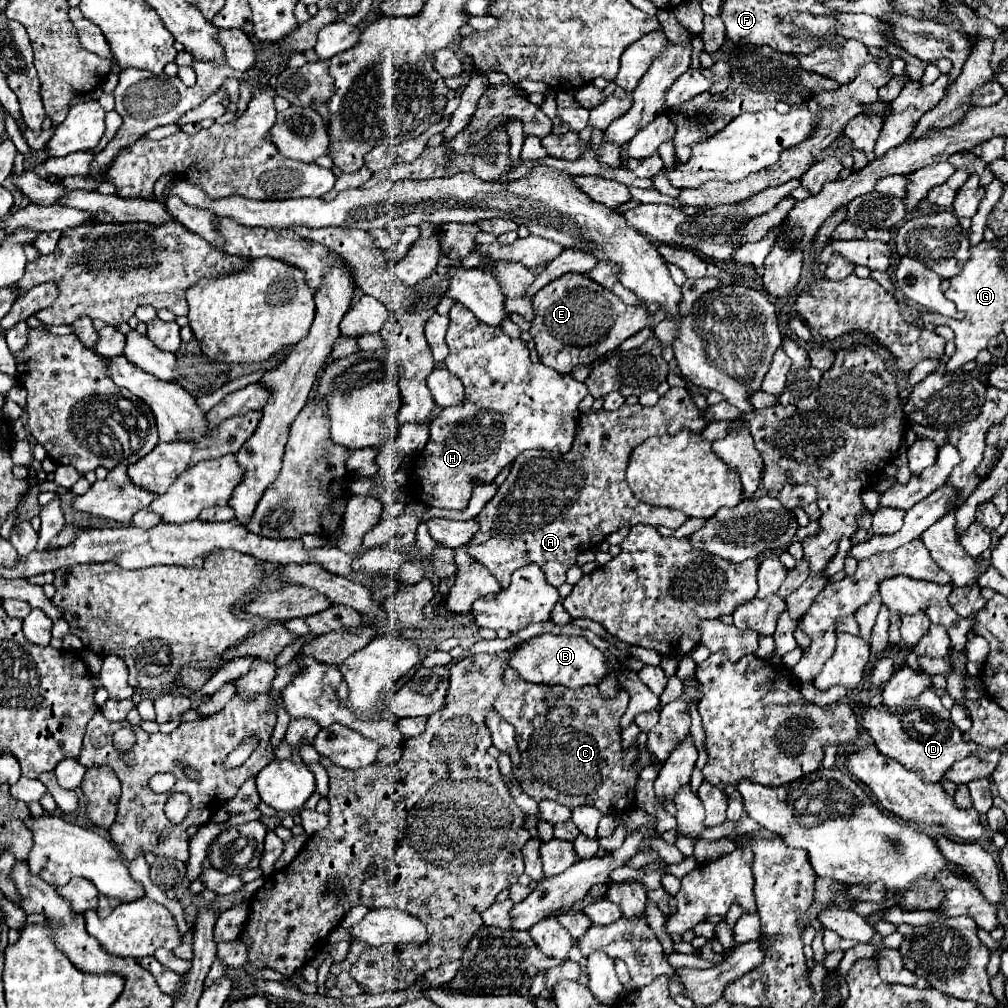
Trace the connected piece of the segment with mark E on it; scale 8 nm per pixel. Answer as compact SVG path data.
M564 273L532 297L534 319L530 335L536 343L540 363L570 373L576 365L594 363L610 355L622 341L644 327L650 327L650 315L640 307L630 307L614 293L588 279L584 273Z

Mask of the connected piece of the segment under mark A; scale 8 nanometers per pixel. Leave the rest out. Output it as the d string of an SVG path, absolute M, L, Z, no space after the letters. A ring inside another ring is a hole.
M670 387L670 391L668 391L664 397L660 397L658 403L652 405L652 407L642 407L640 403L636 403L636 405L622 405L622 407L616 409L616 411L604 411L604 409L602 409L602 411L598 411L598 413L596 413L596 411L590 411L588 415L582 415L582 417L580 417L580 427L582 427L582 431L580 431L580 435L574 439L574 445L572 445L572 449L570 449L568 453L562 455L562 453L544 453L544 451L524 451L524 453L520 453L520 457L516 457L516 461L512 461L510 475L508 475L506 481L498 487L496 495L494 495L494 497L484 505L484 509L476 515L476 523L478 523L480 527L478 527L478 531L472 535L472 539L464 545L466 553L468 553L474 561L478 561L478 563L482 563L484 567L488 567L488 571L498 579L498 583L500 583L502 589L506 589L506 587L510 585L510 577L512 577L512 573L514 573L516 569L520 569L520 567L524 567L524 565L530 565L530 563L536 563L536 565L542 569L542 573L546 575L546 581L548 581L552 587L558 587L558 585L562 585L562 583L566 581L568 565L576 561L576 555L578 555L580 551L584 551L584 549L588 549L588 547L596 547L596 545L598 545L600 541L604 541L610 533L614 533L616 529L620 529L620 527L624 527L624 525L632 527L632 525L644 523L644 525L652 525L652 527L670 527L670 529L678 529L688 517L684 517L684 513L672 511L672 509L668 509L668 507L652 507L652 505L646 505L646 503L636 501L636 499L632 497L630 489L628 489L624 471L626 471L628 457L630 457L632 449L634 449L636 445L640 445L642 441L646 441L648 437L656 437L656 435L676 435L678 431L684 431L684 429L688 429L688 431L698 431L698 433L700 433L706 425L708 425L708 423L700 417L700 409L692 403L688 391L682 389L682 387Z

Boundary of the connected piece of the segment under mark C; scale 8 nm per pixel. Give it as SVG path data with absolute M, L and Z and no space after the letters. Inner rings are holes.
M510 675L508 679L510 683L506 683L506 689L494 701L494 709L516 727L516 743L522 763L514 769L514 775L522 783L522 791L530 795L536 803L540 803L542 799L552 799L570 809L588 803L600 809L604 815L632 809L638 777L638 773L632 769L632 763L638 751L636 743L632 745L632 751L622 751L620 739L620 717L628 709L630 693L622 689L616 699L606 699L600 695L596 685L566 691L564 685L536 685L524 681L518 675Z

